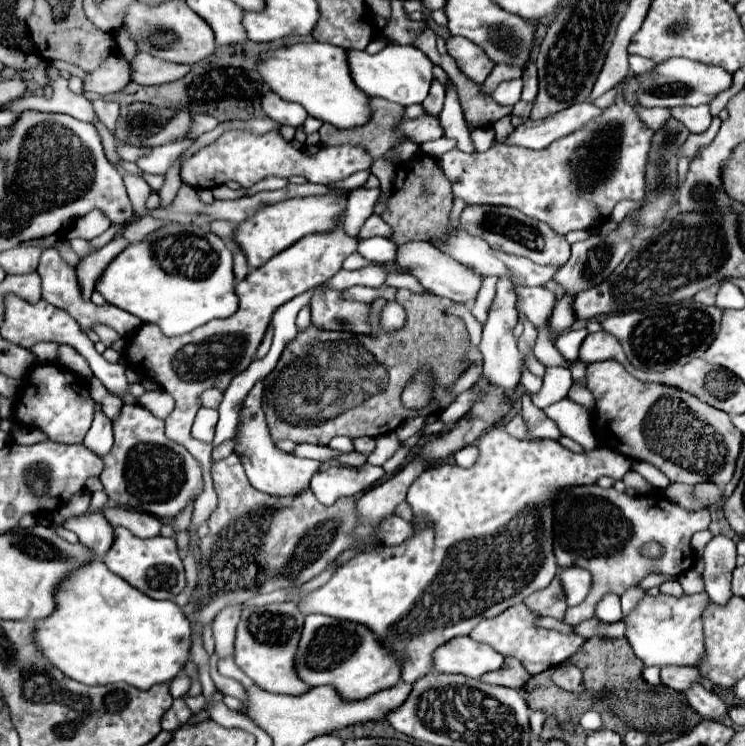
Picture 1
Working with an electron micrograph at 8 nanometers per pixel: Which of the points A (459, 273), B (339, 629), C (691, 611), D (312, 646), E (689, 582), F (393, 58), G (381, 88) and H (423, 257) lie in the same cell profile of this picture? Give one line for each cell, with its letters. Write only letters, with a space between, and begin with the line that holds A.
A H
B D
C
E
F G

